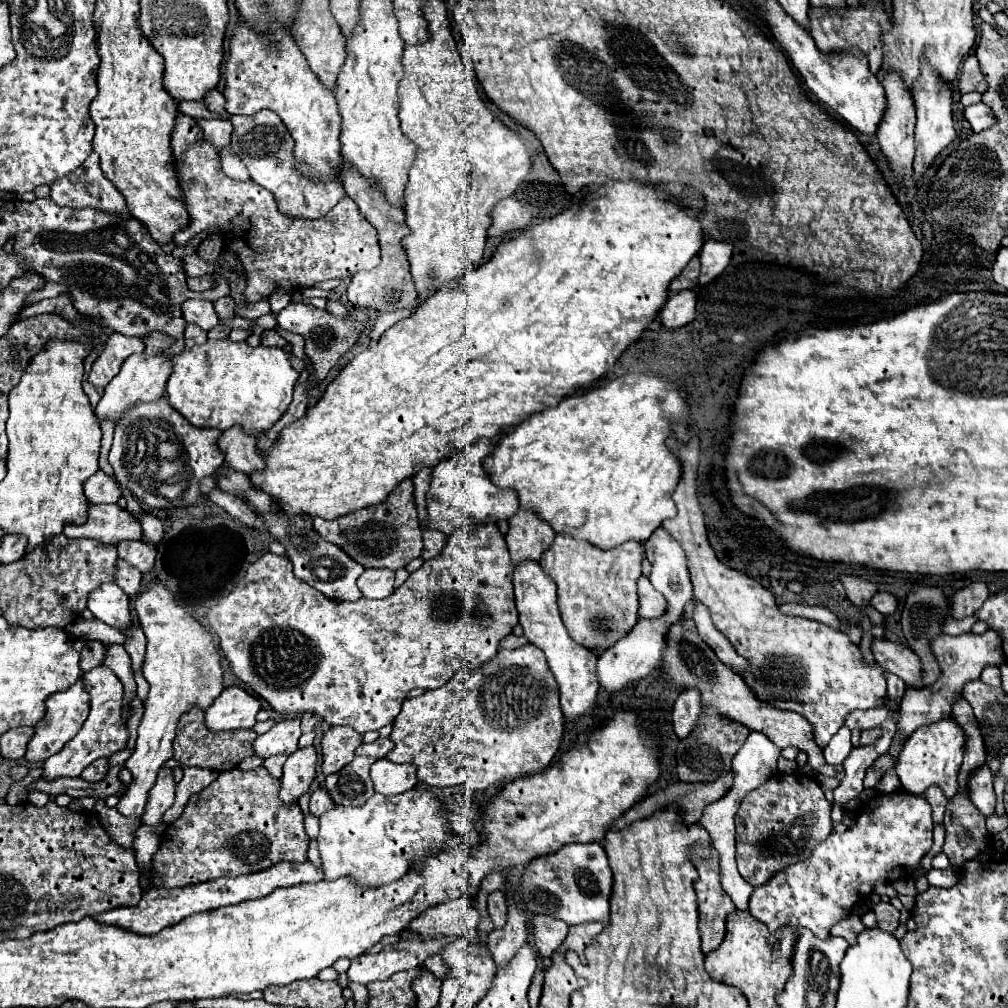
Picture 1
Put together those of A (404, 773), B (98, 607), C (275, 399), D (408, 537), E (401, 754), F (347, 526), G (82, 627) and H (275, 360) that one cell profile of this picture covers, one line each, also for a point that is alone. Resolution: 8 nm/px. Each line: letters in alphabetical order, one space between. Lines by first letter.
A
B
C H
D F
E
G

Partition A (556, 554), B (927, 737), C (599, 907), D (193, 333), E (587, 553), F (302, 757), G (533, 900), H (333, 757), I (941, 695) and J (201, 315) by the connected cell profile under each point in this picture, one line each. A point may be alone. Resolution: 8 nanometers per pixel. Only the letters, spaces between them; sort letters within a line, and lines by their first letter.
A E
B
C G
D
F
H
I
J

